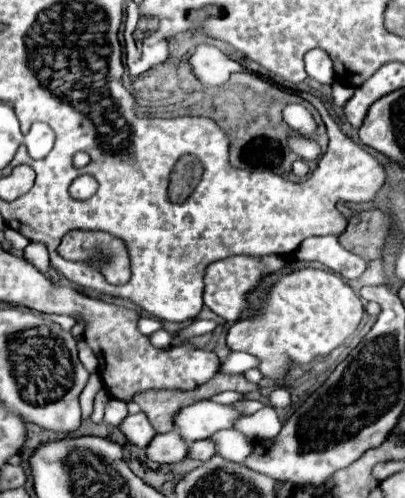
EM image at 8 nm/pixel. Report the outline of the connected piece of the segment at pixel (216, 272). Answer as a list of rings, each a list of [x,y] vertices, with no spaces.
[[[228,257],[222,261],[214,261],[208,265],[204,276],[203,302],[208,305],[216,315],[220,315],[224,321],[238,321],[248,305],[246,297],[250,291],[254,291],[258,287],[258,283],[274,273],[280,271],[282,267],[286,267],[288,261],[284,261],[282,257]]]

